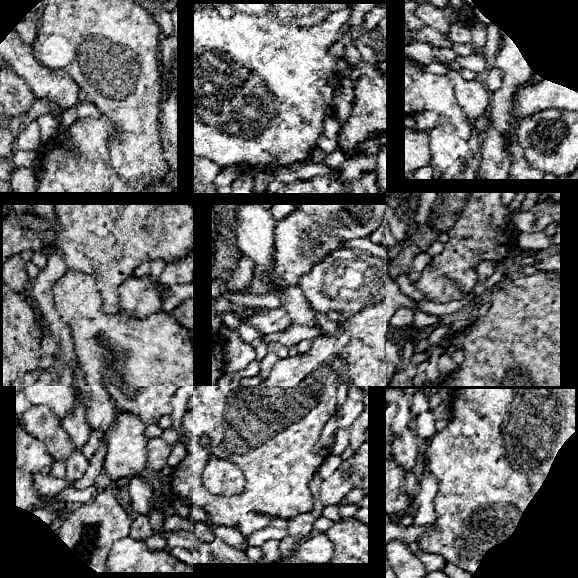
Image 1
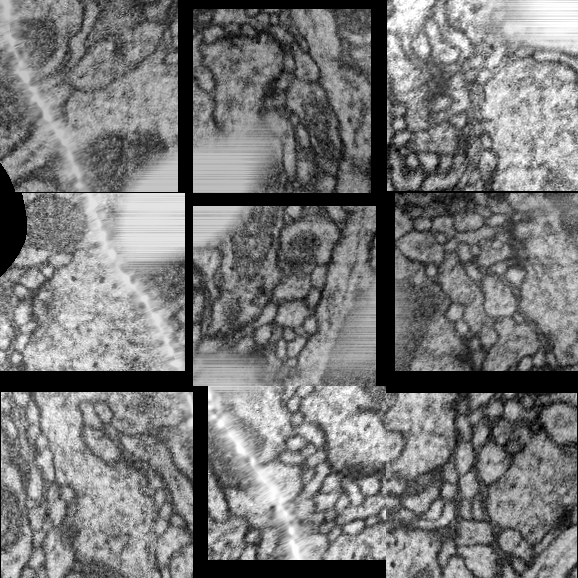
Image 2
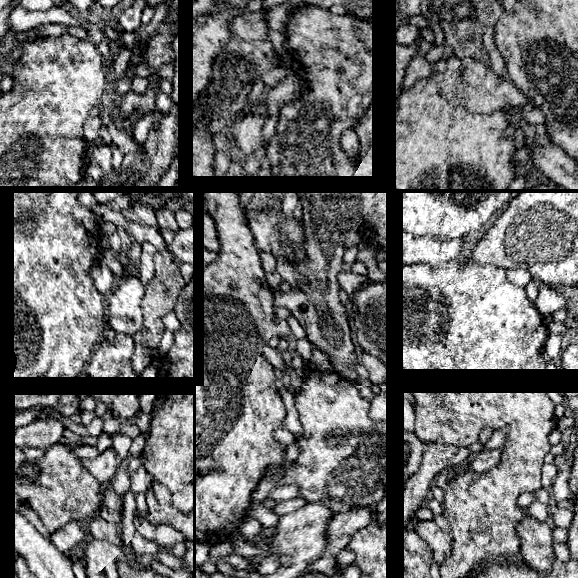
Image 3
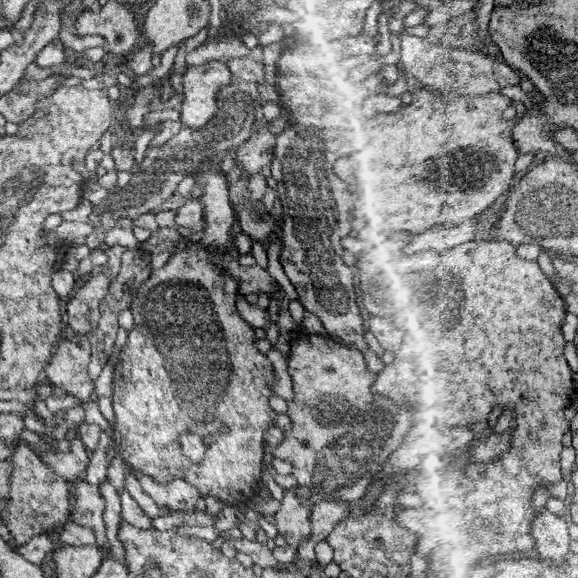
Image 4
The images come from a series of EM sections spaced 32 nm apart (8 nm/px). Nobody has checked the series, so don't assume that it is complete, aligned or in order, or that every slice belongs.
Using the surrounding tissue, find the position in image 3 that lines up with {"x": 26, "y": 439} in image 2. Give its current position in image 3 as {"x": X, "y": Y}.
{"x": 566, "y": 457}

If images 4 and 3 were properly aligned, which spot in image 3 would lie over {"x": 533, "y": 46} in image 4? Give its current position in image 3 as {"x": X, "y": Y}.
{"x": 536, "y": 62}

